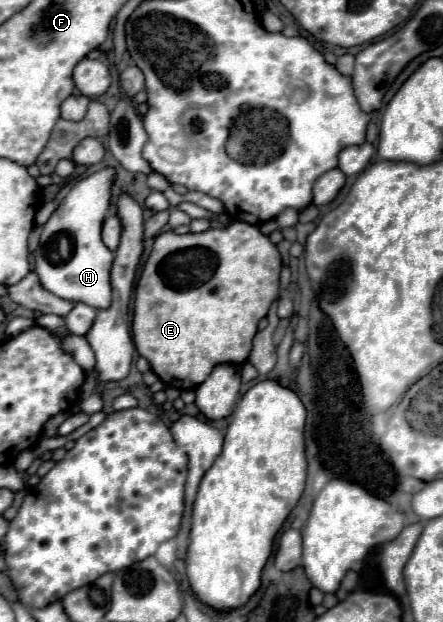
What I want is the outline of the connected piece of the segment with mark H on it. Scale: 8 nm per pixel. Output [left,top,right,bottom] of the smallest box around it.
[35,168,115,310]

